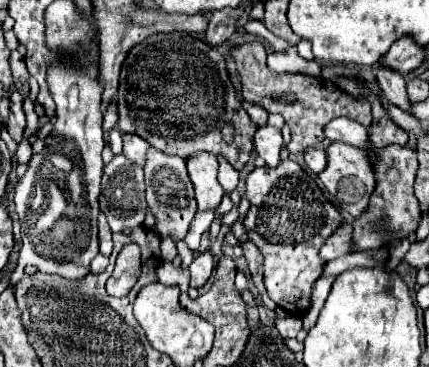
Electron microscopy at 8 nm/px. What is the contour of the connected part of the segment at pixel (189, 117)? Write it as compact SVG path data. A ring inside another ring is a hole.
M188 33L152 35L146 45L152 45L152 55L142 55L146 47L136 45L122 65L120 87L116 93L120 131L136 133L160 151L184 159L200 151L216 157L220 155L240 171L250 159L256 125L236 99L234 85L230 97L230 77L224 57L214 47ZM228 121L234 125L232 143L226 143L222 137L222 127Z

